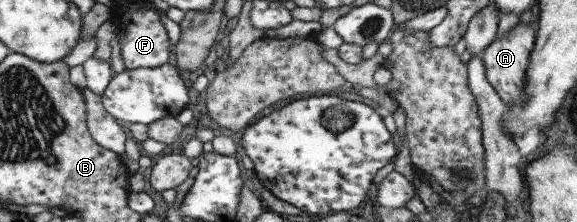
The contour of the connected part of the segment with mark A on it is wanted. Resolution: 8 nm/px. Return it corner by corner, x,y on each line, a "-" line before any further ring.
518,23
501,37
495,38
485,49
481,58
484,63
487,81
499,94
501,101
507,106
524,104
524,73
528,64
529,52
534,44
534,34
531,23

